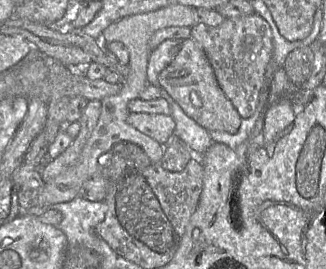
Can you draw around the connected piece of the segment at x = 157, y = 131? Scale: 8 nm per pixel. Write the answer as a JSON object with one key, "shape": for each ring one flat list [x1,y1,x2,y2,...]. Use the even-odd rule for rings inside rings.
{"shape":[[130,113,127,122,162,146,174,135,175,123,164,114]]}

